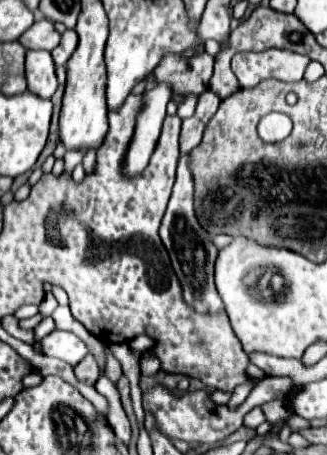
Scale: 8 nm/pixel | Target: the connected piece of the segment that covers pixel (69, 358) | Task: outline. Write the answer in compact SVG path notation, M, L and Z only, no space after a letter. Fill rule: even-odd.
M53 330L49 336L41 340L41 346L47 356L65 360L71 366L79 364L87 356L87 346L73 332Z

